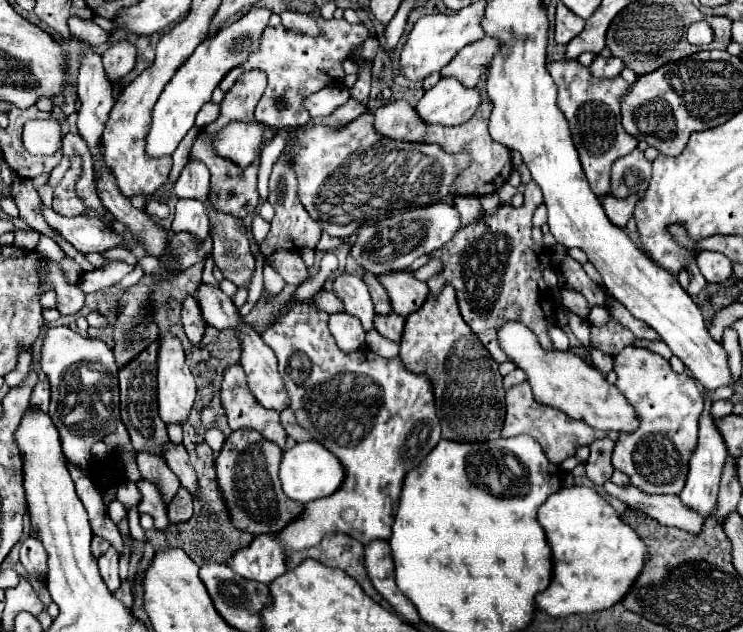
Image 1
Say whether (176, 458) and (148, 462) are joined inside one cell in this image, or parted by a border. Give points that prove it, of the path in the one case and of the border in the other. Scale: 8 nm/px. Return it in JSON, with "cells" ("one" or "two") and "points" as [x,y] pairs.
{"cells":"two","points":[[164,454],[165,461],[167,461],[167,465],[169,465],[171,471],[173,471],[173,473],[177,475],[178,480],[180,481],[180,486]]}

